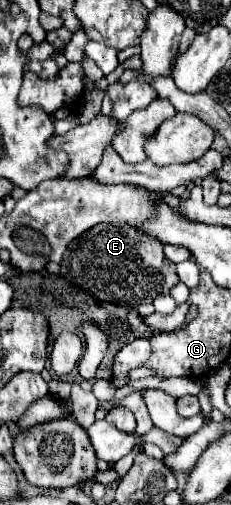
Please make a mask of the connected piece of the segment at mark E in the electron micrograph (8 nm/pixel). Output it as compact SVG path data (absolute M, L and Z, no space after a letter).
M98 225L70 243L62 257L60 273L70 283L92 293L96 299L126 307L140 307L152 303L160 293L170 293L170 289L180 283L176 265L164 257L162 249L164 245L158 243L156 237L146 235L136 227Z

